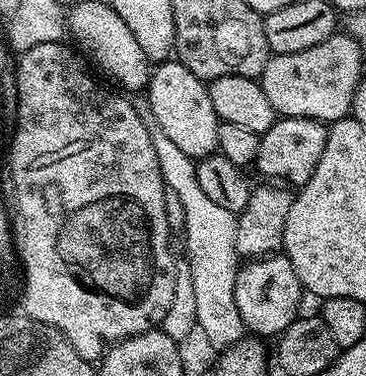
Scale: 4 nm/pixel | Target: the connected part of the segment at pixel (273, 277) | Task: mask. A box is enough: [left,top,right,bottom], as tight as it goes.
[235,255,303,339]

